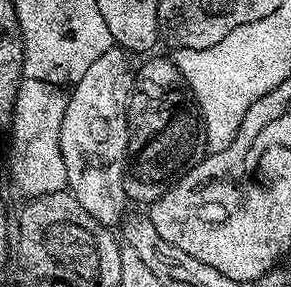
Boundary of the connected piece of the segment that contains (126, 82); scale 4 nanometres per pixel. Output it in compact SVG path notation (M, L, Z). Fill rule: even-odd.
M118 45L111 46L93 66L85 72L85 77L70 88L65 109L65 121L61 121L61 157L65 161L66 190L102 227L111 229L122 224L123 216L128 214L129 200L125 189L127 170L127 102L135 89L136 68L131 67L132 56Z

